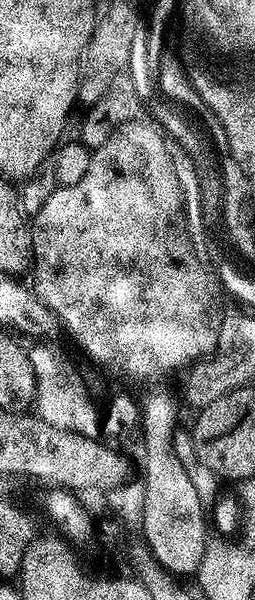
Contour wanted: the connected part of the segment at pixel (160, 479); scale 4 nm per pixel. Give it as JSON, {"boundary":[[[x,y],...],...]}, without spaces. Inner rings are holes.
{"boundary":[[[153,395],[145,403],[145,415],[141,419],[142,426],[145,425],[145,476],[143,476],[144,506],[142,525],[140,534],[146,545],[150,547],[155,561],[164,571],[169,572],[170,576],[177,575],[196,576],[199,565],[203,561],[203,553],[207,546],[205,540],[205,523],[207,527],[207,507],[199,499],[187,471],[183,469],[183,464],[179,462],[179,457],[175,457],[173,452],[173,433],[177,421],[177,407],[171,400],[163,395]]]}

